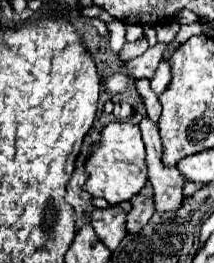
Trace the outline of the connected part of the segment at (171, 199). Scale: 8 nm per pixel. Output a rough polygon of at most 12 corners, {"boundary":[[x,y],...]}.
{"boundary":[[139,124],[147,148],[149,184],[157,212],[183,204],[185,178],[177,166],[165,166],[159,128]]}

